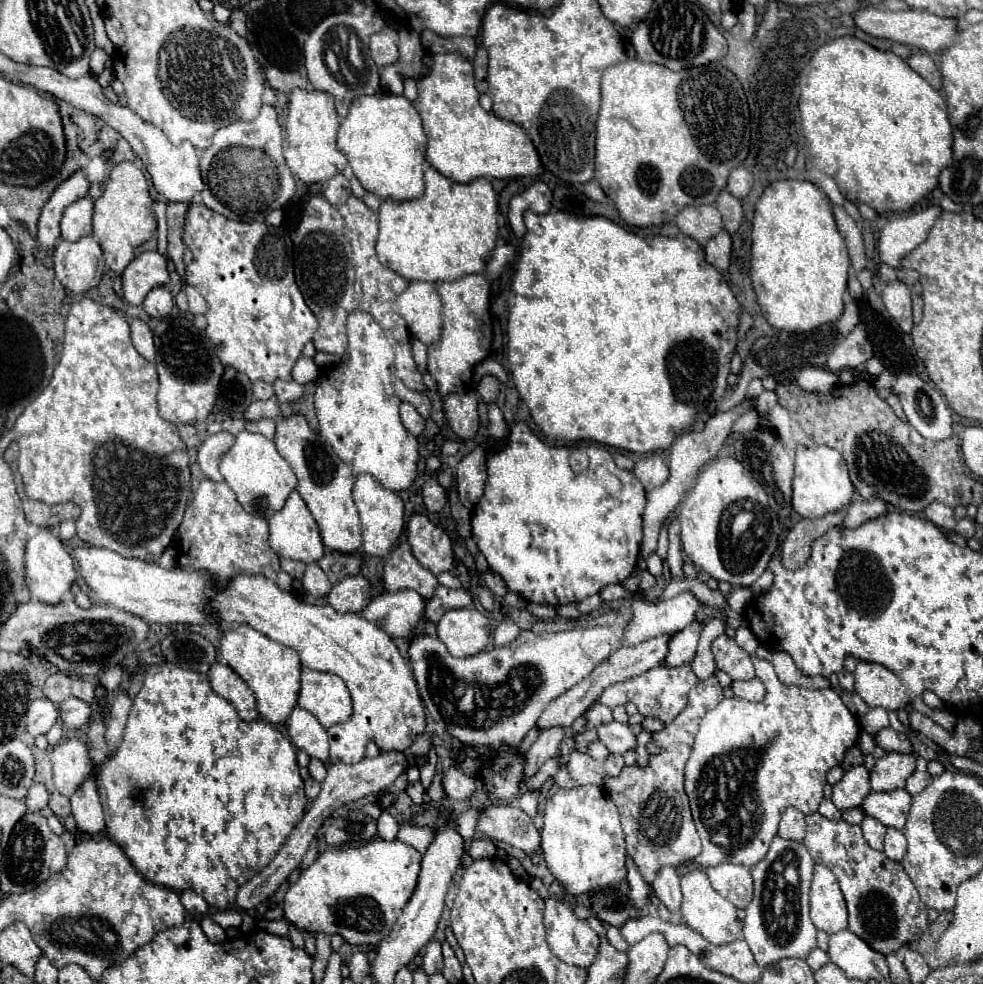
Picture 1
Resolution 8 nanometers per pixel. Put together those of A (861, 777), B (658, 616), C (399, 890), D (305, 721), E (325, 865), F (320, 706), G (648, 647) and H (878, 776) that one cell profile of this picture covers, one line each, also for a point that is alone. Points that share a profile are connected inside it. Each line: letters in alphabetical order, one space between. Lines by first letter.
A
B
C E
D
F
G
H

